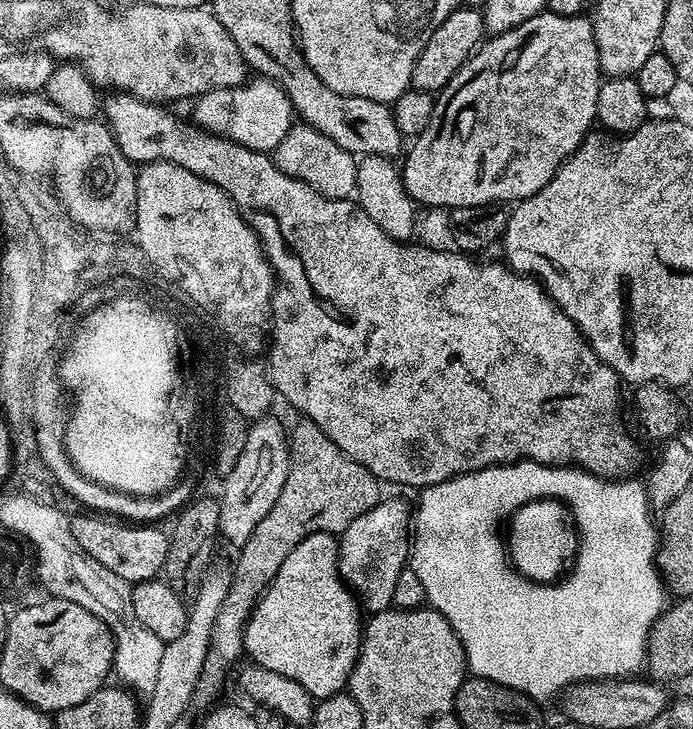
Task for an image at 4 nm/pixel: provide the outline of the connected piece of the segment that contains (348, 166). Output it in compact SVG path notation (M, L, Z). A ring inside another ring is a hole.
M307 126L291 128L275 153L274 160L281 172L304 181L314 191L331 200L349 199L356 191L357 157L351 152L342 150L342 146L330 142L330 138L326 138L313 128Z

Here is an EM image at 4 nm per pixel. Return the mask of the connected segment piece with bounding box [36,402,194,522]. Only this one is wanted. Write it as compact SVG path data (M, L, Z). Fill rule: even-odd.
M58 402L43 403L37 411L36 423L41 428L40 432L40 449L42 450L42 458L46 462L46 466L50 466L50 470L54 474L54 478L58 478L58 482L65 488L70 495L81 505L89 504L89 509L104 512L117 512L117 517L127 518L132 522L156 522L159 516L171 517L177 510L184 508L188 504L191 494L194 491L193 485L179 482L169 492L161 492L160 495L153 495L151 498L147 496L128 495L126 492L113 491L103 484L97 484L93 480L82 478L78 468L75 468L68 455L67 449L64 448L65 434L62 432L62 414L61 406Z

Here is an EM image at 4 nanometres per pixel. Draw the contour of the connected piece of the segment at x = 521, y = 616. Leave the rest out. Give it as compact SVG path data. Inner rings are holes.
M518 460L515 464L495 464L492 468L483 468L477 472L467 472L464 476L455 476L441 484L435 484L423 489L419 493L420 505L414 508L414 523L410 528L410 567L414 574L422 581L425 597L430 598L431 607L441 612L450 622L452 628L460 628L456 636L464 648L464 662L467 671L474 676L481 676L484 680L492 680L507 688L514 688L533 702L548 700L556 691L567 689L577 682L587 681L589 678L632 678L636 671L643 669L648 654L648 635L654 622L666 607L666 589L660 578L660 569L656 566L656 550L660 546L660 534L657 521L652 520L648 493L645 485L639 484L636 478L621 478L619 480L605 480L603 476L595 476L585 472L583 468L571 466L553 466L539 464L533 460ZM544 492L553 492L555 496L564 496L577 507L580 515L580 528L584 528L584 552L580 556L580 565L576 568L576 576L566 580L560 587L540 588L534 582L526 582L522 574L518 574L506 562L506 557L500 553L500 544L496 544L496 533L501 523L506 521L505 512L508 508L516 508L521 502L527 502L531 497L540 496Z

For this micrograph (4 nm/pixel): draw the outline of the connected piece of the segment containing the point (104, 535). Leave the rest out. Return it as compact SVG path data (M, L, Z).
M76 514L71 517L72 530L74 538L78 540L79 546L90 554L91 558L100 562L107 569L112 570L114 574L118 574L118 578L122 578L132 584L140 584L143 580L155 580L164 572L164 563L168 561L168 537L169 533L164 532L160 526L133 526L128 522L116 522L120 524L107 524L104 519L96 514L88 514L92 516L80 516Z

